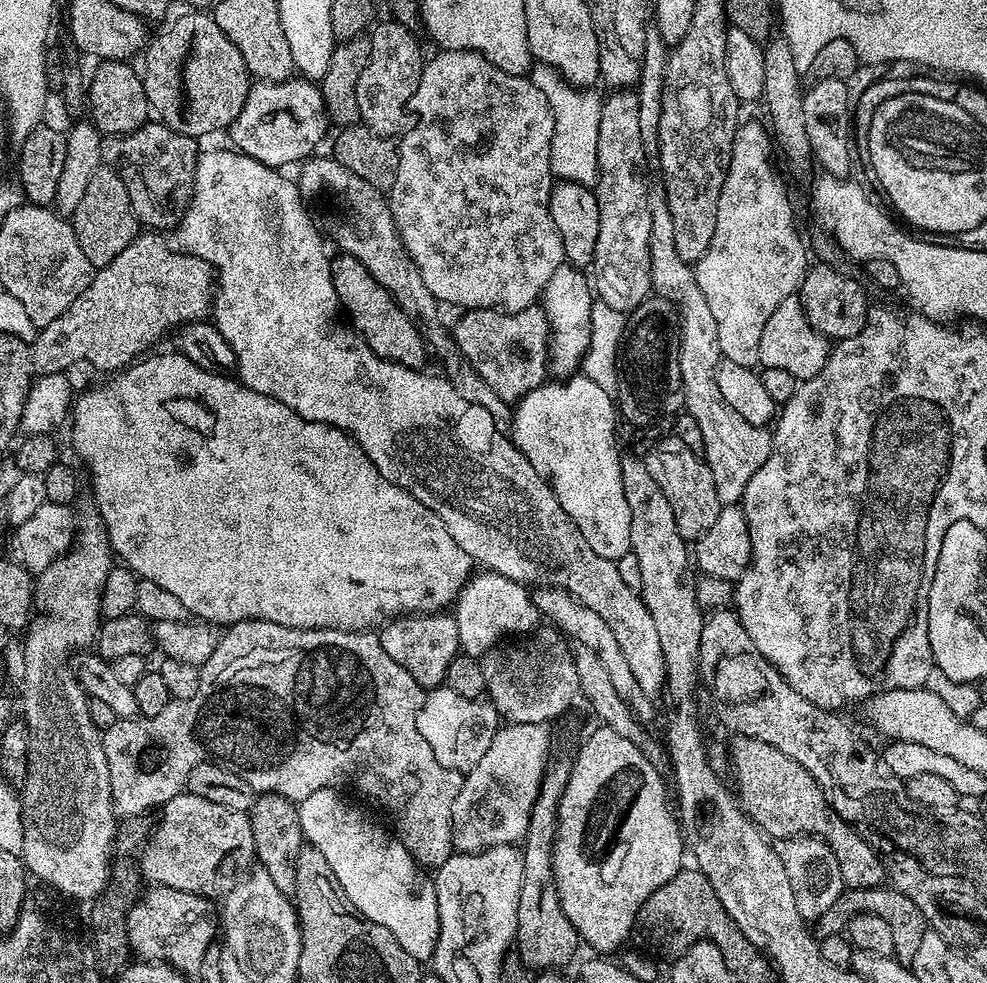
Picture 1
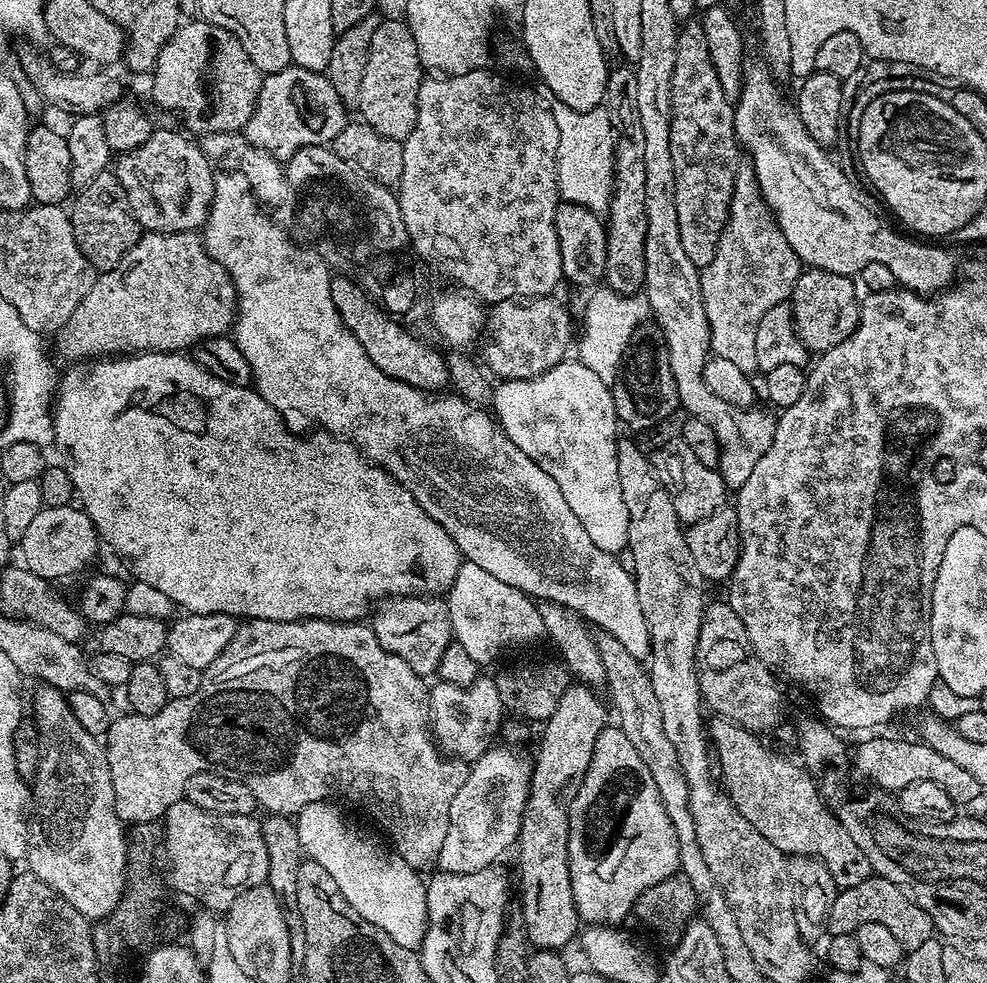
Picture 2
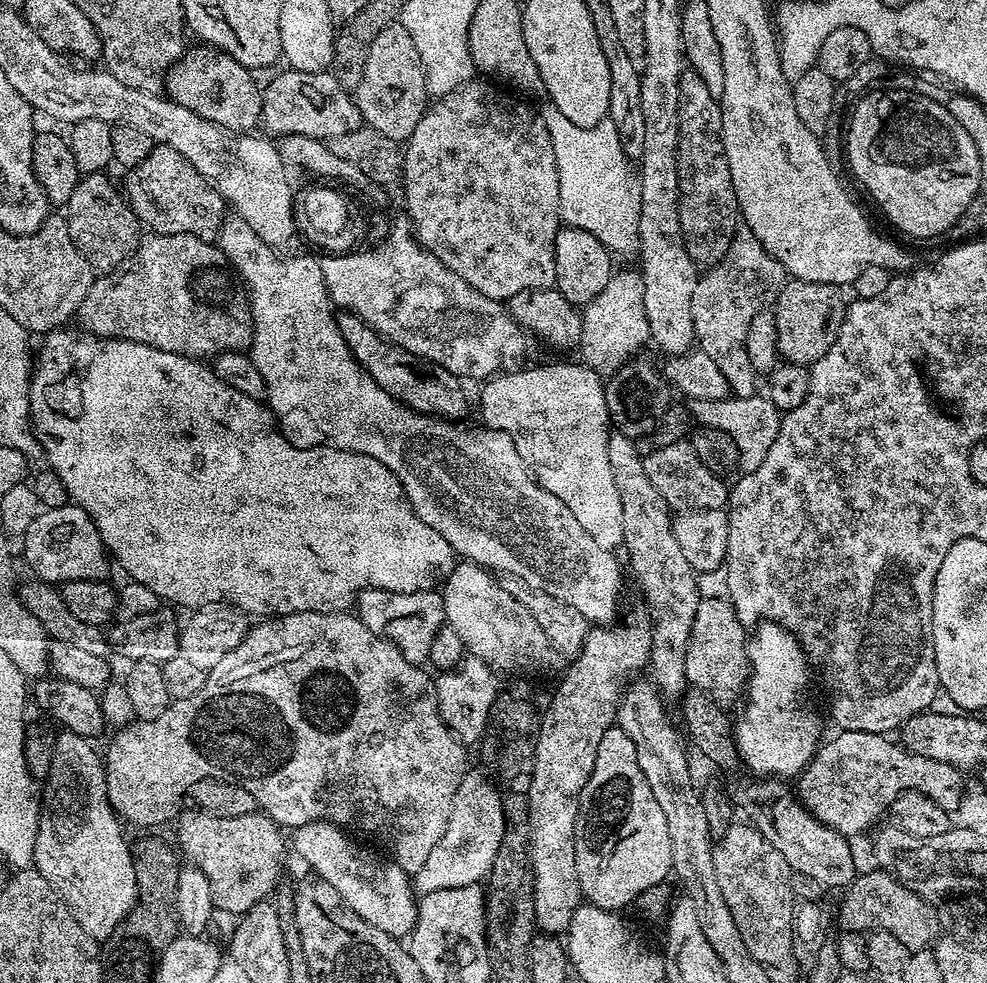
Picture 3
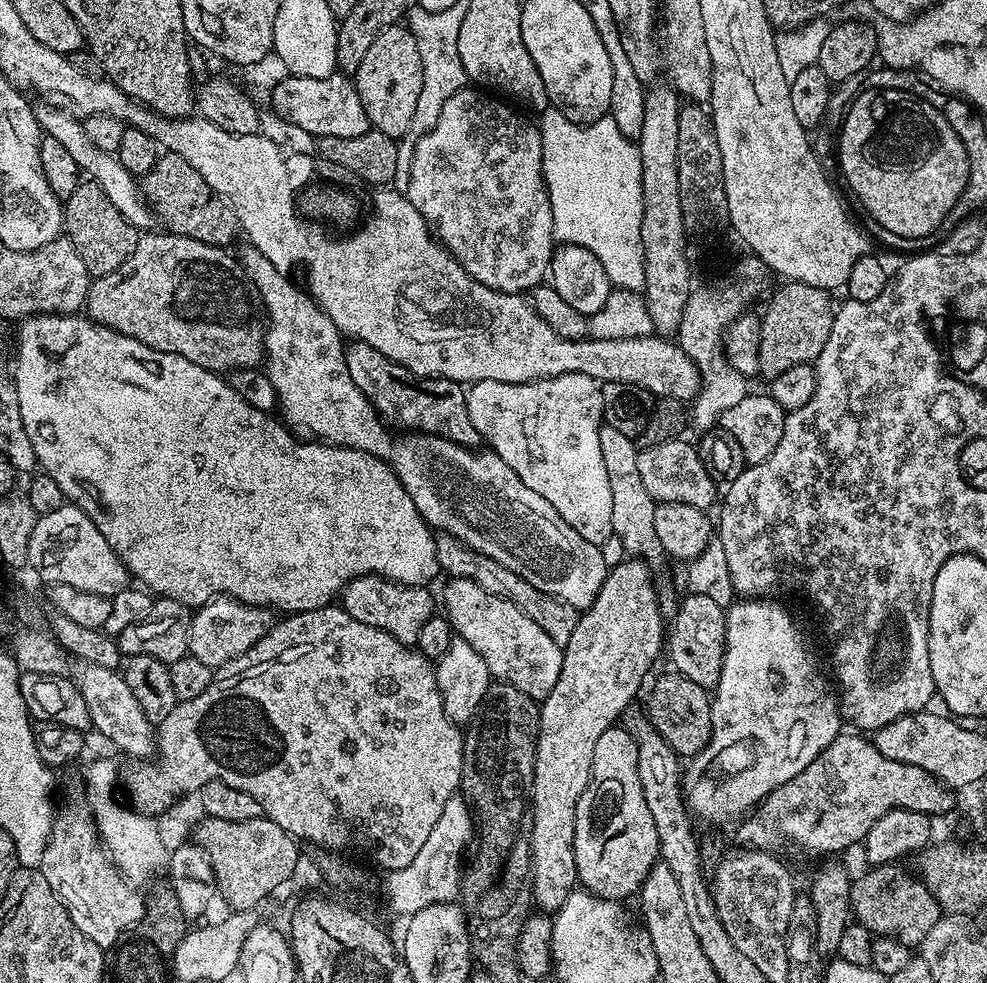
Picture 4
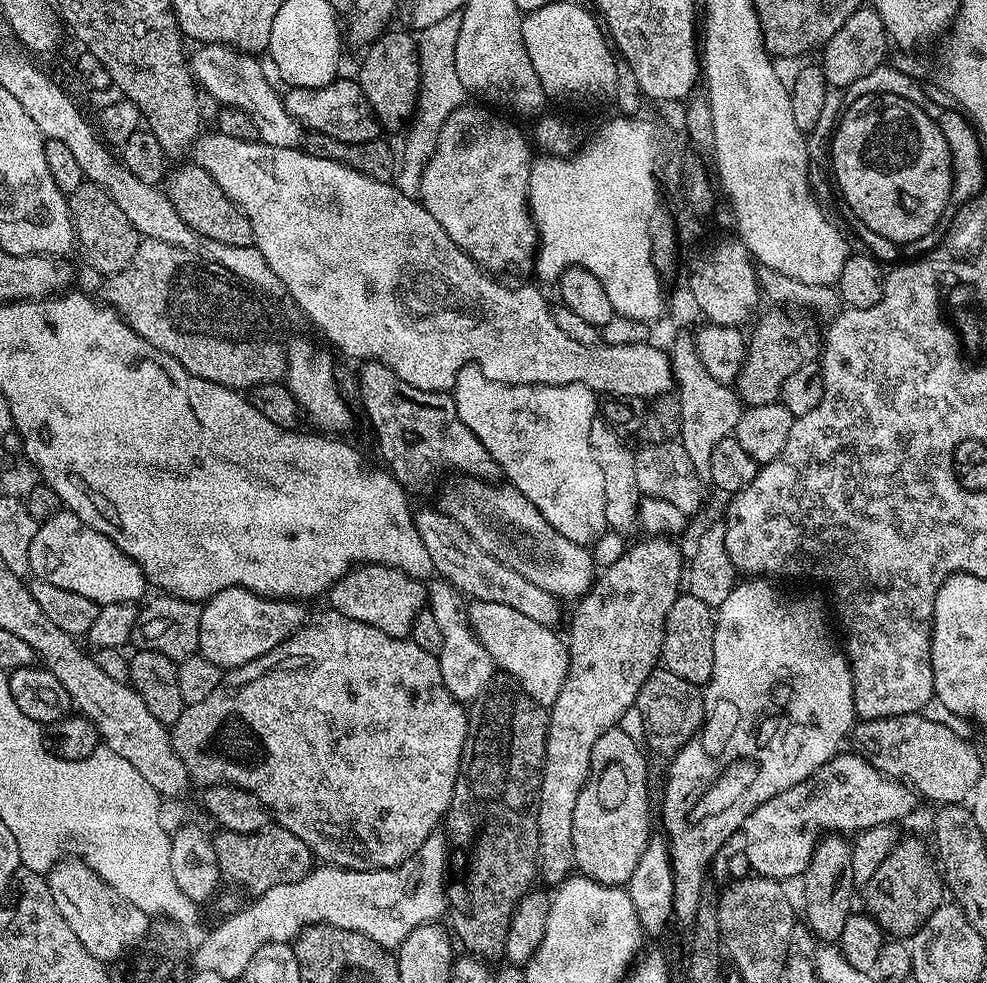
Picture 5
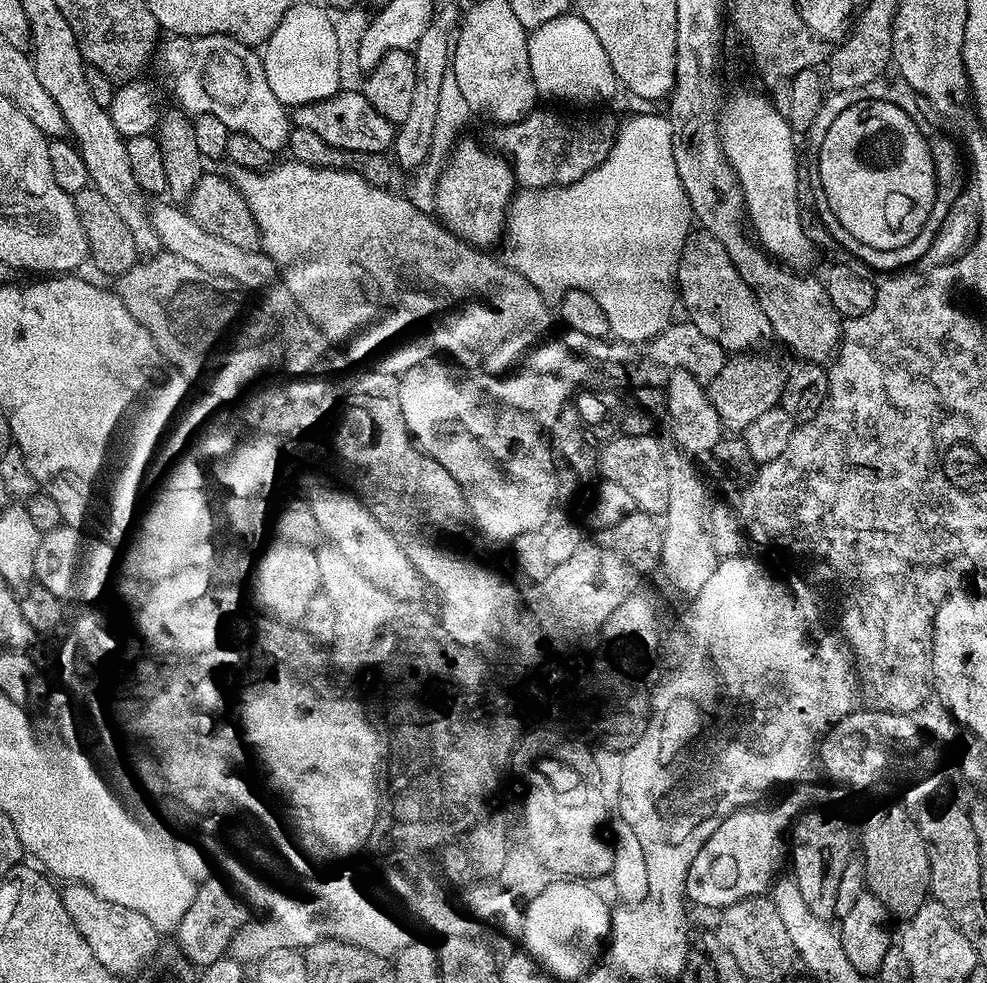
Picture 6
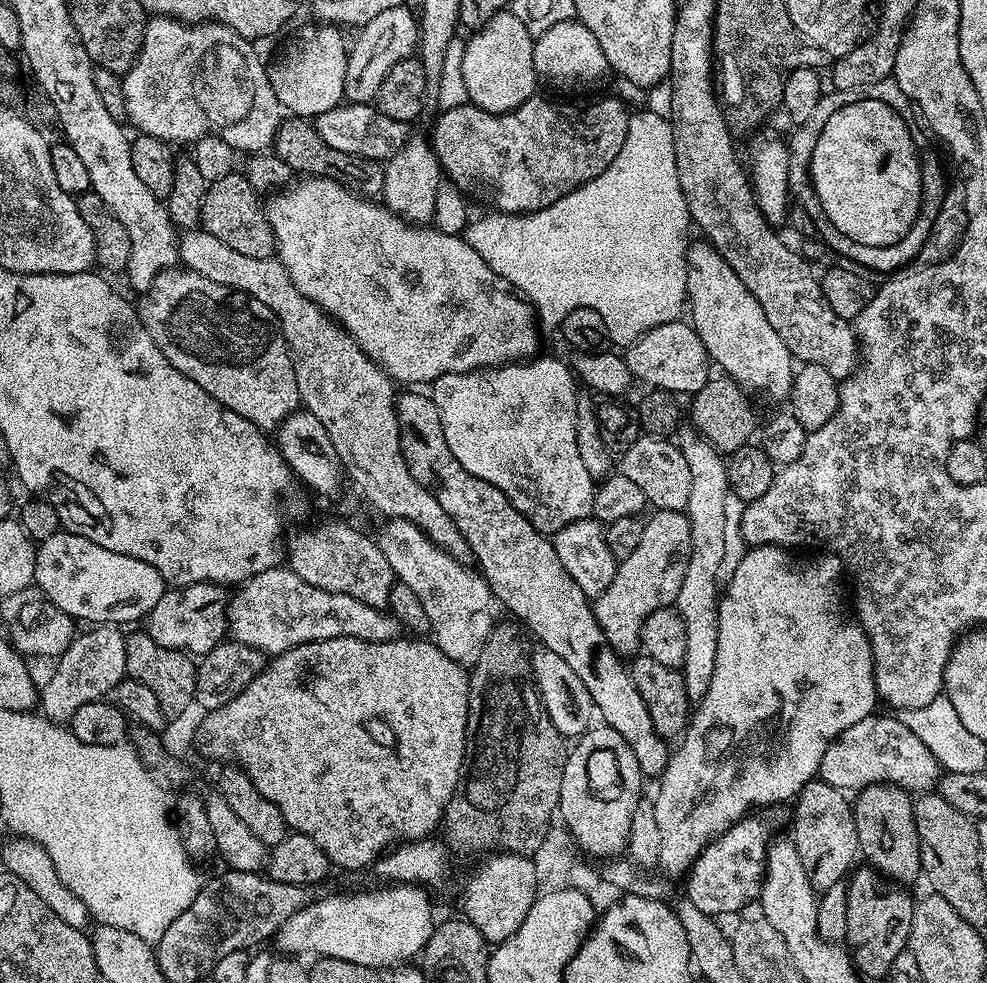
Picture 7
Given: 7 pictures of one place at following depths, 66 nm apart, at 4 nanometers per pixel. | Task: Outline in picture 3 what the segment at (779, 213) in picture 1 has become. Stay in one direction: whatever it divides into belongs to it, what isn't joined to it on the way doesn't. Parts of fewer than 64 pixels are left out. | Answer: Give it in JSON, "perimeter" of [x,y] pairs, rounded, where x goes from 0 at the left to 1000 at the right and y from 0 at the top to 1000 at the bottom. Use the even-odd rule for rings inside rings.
{"perimeter":[[[754,234],[743,240],[737,258],[724,273],[716,274],[706,284],[701,304],[701,322],[705,337],[704,349],[711,346],[742,346],[742,350],[756,352],[760,328],[770,317],[781,314],[796,288],[792,267],[788,267],[768,246],[761,236]]]}

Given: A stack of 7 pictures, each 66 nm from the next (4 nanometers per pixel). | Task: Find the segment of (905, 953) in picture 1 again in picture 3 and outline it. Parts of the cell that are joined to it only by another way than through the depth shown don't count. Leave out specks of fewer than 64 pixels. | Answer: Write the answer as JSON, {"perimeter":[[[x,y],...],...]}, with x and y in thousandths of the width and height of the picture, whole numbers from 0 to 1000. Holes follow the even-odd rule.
{"perimeter":[[[872,886],[852,910],[854,914],[849,924],[850,945],[872,950],[880,946],[898,946],[906,950],[906,954],[910,954],[910,958],[914,958],[914,962],[918,962],[921,969],[937,967],[942,957],[951,953],[954,948],[954,941],[946,922],[942,922],[942,918],[926,909],[926,905],[907,895],[901,887],[887,886]]]}

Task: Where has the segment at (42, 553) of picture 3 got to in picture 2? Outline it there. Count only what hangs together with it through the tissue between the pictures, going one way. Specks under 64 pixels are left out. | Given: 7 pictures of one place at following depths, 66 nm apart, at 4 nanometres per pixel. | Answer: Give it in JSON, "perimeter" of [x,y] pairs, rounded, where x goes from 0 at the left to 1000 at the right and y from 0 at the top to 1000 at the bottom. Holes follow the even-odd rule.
{"perimeter":[[[80,515],[67,517],[42,517],[40,523],[30,531],[26,543],[18,551],[18,557],[24,565],[24,577],[41,585],[50,592],[58,592],[64,586],[73,586],[81,582],[97,566],[99,546],[97,536]]]}

